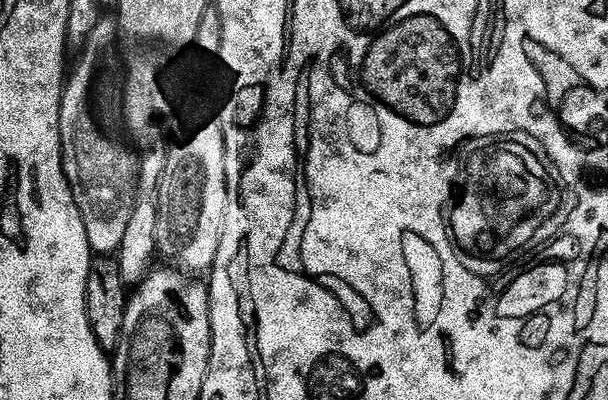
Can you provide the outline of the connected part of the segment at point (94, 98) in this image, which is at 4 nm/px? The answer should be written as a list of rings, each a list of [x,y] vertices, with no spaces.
[[[101,17],[97,26],[90,32],[89,38],[85,40],[84,47],[79,51],[80,59],[76,67],[69,69],[66,74],[64,89],[60,91],[60,157],[64,163],[64,175],[72,189],[72,195],[76,201],[78,212],[82,216],[82,224],[86,232],[89,251],[100,256],[115,255],[116,250],[122,244],[122,236],[126,233],[126,223],[130,221],[130,212],[134,208],[136,189],[138,188],[138,170],[140,168],[140,150],[132,147],[128,134],[124,131],[124,90],[126,94],[126,66],[122,61],[121,51],[118,49],[118,27],[111,17]]]

